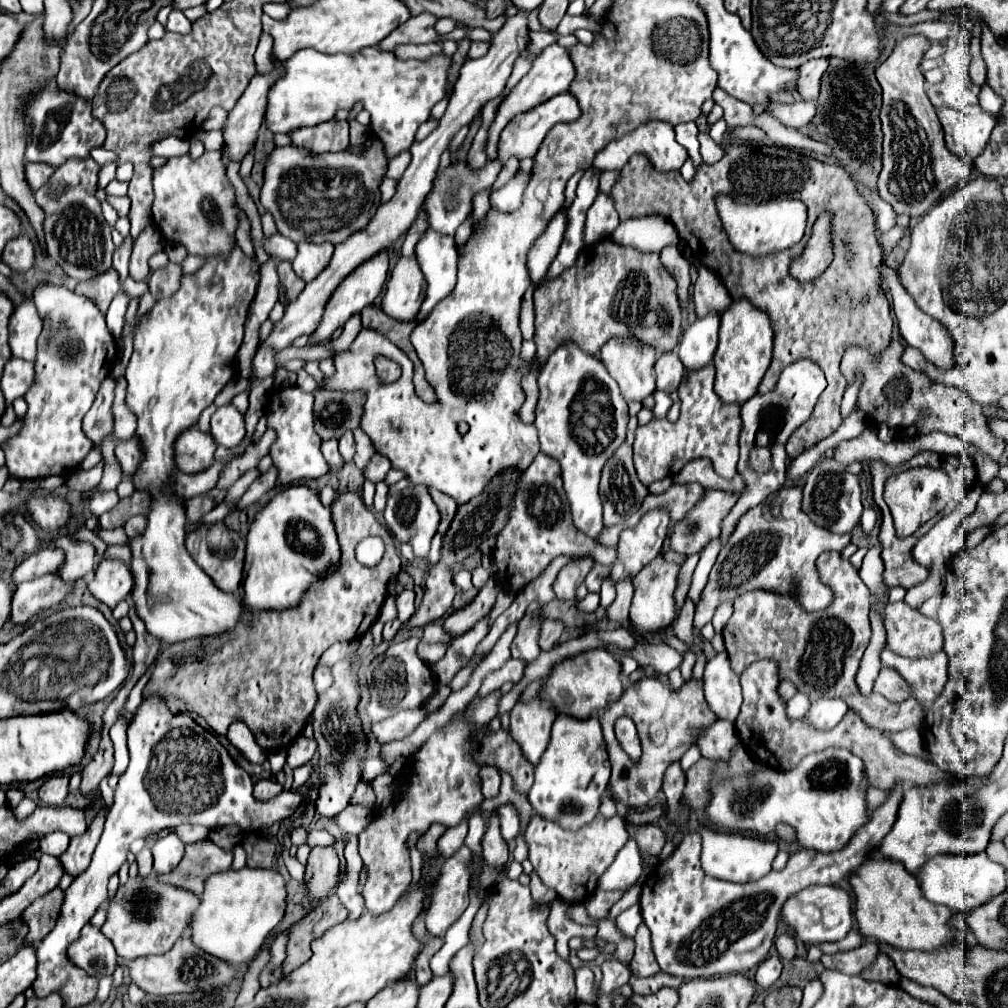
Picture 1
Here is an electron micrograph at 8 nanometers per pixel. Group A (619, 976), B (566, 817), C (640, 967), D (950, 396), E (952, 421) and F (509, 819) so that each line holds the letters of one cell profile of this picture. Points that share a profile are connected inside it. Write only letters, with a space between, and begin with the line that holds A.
A
B
C
D E
F

